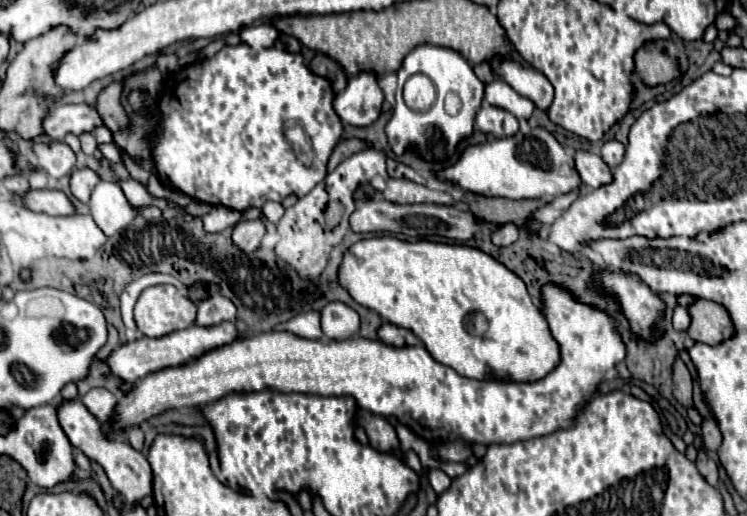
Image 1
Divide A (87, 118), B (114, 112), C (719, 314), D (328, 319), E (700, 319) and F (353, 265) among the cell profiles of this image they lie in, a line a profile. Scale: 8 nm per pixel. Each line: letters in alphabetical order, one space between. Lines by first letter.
A
B
C E
D
F

